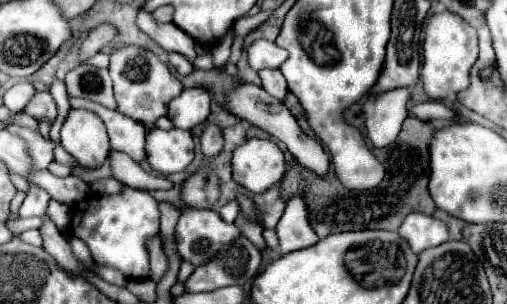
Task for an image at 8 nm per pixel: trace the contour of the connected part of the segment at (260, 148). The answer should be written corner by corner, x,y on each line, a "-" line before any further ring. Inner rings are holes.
247,139
233,151
233,179
251,193
263,193
275,185
287,165
283,151
269,139

